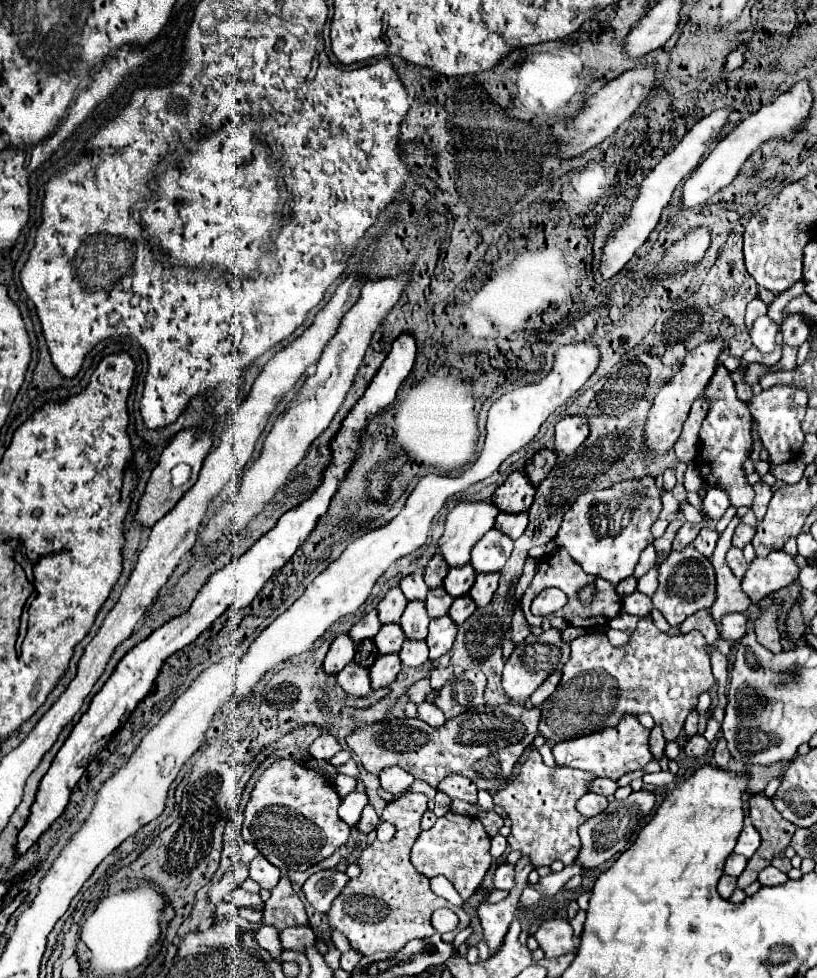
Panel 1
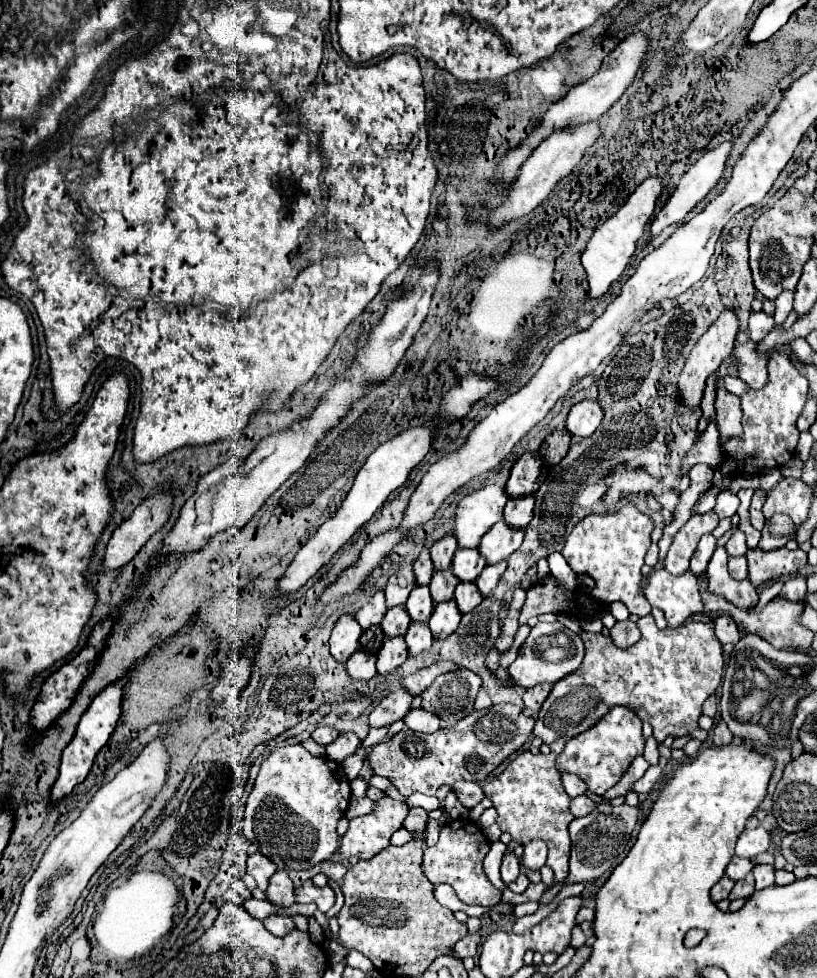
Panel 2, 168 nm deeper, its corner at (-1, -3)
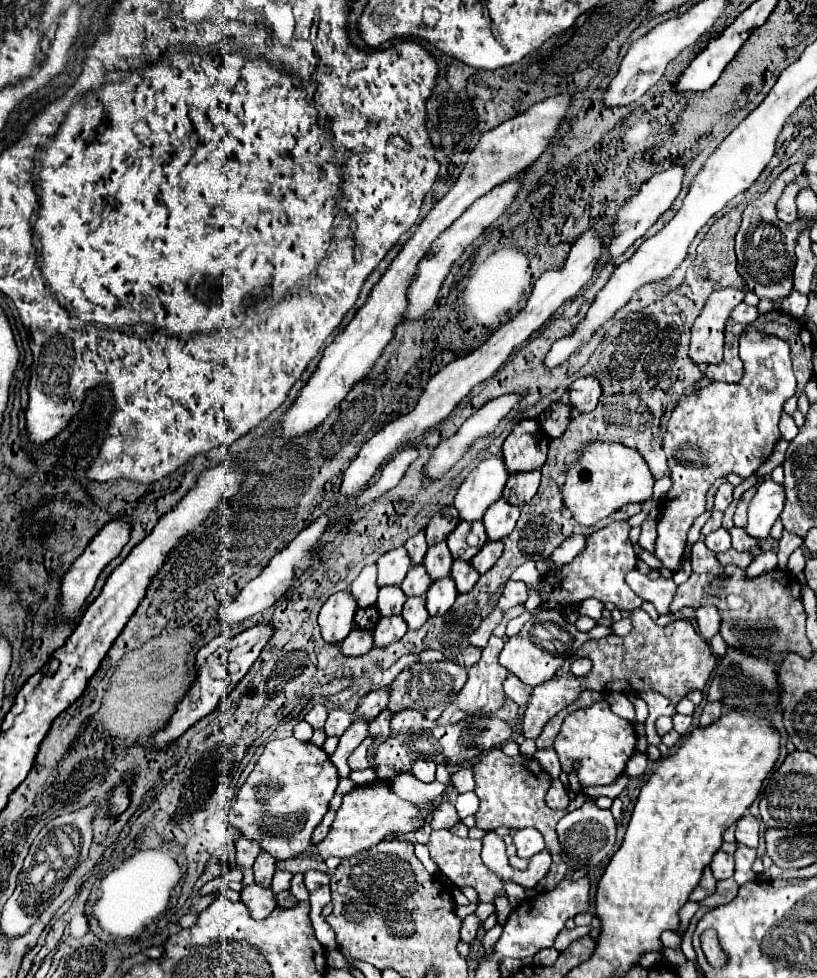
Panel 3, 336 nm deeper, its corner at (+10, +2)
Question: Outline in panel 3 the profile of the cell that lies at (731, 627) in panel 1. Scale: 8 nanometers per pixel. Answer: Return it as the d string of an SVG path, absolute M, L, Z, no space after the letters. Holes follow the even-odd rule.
M699 606L695 610L695 624L705 640L711 640L711 636L719 632L719 622L721 622L719 612L713 606Z

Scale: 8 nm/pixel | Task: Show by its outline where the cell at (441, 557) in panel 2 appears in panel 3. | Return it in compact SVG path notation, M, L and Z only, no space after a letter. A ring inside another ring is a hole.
M445 506L445 508L441 508L441 512L437 512L437 514L429 520L429 524L427 524L427 528L425 528L429 546L445 540L445 538L455 530L457 524L459 524L457 508L455 508L455 506Z

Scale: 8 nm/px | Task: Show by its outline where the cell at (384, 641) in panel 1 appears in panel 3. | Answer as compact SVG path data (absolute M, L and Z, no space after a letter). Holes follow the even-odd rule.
M385 586L379 590L379 598L377 598L377 610L383 616L395 616L401 614L403 604L405 604L405 592L399 586Z

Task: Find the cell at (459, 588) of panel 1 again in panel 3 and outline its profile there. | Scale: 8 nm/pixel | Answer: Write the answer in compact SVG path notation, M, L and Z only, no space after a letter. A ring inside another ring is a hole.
M483 520L459 522L457 528L447 538L453 558L463 558L467 562L483 548L485 542L487 542L487 534L485 534Z

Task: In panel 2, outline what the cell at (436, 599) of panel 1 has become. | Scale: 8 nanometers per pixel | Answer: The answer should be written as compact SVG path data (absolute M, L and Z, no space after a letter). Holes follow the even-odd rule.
M450 569L434 573L434 577L430 581L430 593L432 593L434 603L444 603L444 601L452 599L452 591L456 589L456 583L458 583L458 579L454 579L452 575L454 573Z

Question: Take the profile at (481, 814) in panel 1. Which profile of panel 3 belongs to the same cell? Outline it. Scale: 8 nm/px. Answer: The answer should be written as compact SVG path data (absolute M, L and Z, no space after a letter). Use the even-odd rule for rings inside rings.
M471 768L457 770L455 774L451 774L451 780L453 780L453 786L459 792L469 792L469 790L475 788L475 780L473 780L473 770Z

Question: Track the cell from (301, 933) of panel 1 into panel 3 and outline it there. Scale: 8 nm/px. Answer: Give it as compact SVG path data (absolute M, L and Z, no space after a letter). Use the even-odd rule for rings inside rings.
M257 884L243 886L243 890L241 890L241 902L251 910L251 916L255 920L267 918L271 914L271 910L277 906L273 890L257 886Z

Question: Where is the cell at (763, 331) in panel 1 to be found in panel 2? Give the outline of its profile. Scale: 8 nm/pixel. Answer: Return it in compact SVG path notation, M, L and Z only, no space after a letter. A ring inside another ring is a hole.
M764 311L760 313L750 313L750 321L748 321L748 331L750 331L750 339L754 343L760 343L770 331L774 329L774 319L770 315L766 315Z

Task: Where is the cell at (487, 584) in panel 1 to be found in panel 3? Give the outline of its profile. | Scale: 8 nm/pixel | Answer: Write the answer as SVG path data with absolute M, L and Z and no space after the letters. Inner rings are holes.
M485 542L485 546L477 552L477 556L473 556L473 566L479 574L485 574L501 556L503 552L503 542Z

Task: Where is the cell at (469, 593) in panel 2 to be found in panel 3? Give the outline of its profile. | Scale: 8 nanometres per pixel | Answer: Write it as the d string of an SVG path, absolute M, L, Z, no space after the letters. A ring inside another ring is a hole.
M453 562L451 576L453 576L455 584L457 584L459 594L469 592L475 586L477 578L479 578L479 574L477 574L477 570L473 570L471 562Z

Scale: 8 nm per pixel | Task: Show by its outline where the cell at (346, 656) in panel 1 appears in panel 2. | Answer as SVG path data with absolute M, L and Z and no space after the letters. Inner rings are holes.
M344 615L332 629L330 635L330 653L338 663L346 663L352 653L358 651L358 639L362 635L360 625L354 617Z

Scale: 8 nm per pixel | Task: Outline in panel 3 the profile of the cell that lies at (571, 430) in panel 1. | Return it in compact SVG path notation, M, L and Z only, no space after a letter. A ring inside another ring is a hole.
M583 376L569 386L569 402L581 412L591 412L595 408L595 390L601 390L601 384L593 376Z

